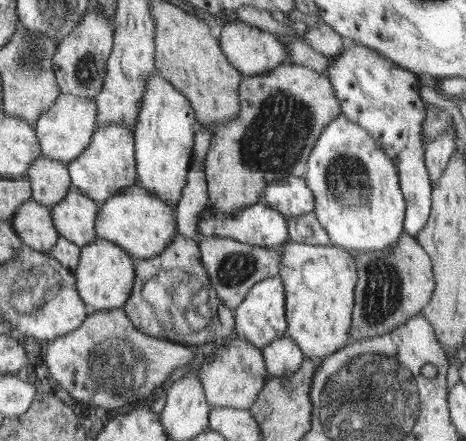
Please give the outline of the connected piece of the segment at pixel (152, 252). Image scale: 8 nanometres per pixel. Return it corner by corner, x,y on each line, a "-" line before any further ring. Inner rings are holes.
145,185
125,187
119,194
101,204
97,216
97,236
121,245
136,260
148,259
165,250
175,240
177,230
175,203
157,197

